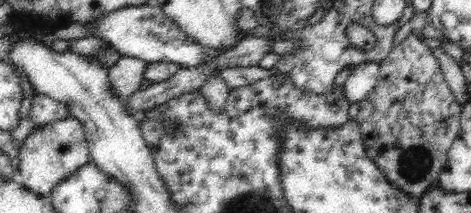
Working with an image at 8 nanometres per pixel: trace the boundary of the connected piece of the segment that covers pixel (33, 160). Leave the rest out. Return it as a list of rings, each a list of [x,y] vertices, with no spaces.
[[[65,117],[45,126],[34,129],[33,133],[24,140],[24,145],[17,158],[21,160],[17,179],[21,184],[35,191],[38,196],[50,196],[51,190],[57,183],[69,178],[77,168],[90,161],[85,133],[81,124],[74,118]]]

